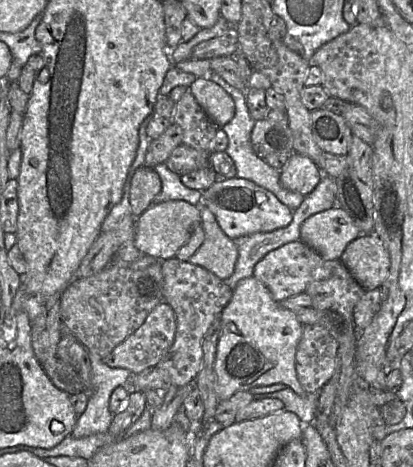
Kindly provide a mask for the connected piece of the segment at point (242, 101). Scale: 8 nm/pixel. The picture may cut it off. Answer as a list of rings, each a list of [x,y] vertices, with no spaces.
[[[213,70],[210,75],[204,75],[202,78],[210,80],[221,86],[234,100],[235,116],[221,129],[226,133],[228,137],[228,146],[225,151],[234,161],[236,167],[236,177],[250,180],[258,186],[261,186],[272,192],[283,204],[287,205],[291,210],[295,211],[302,204],[305,196],[284,188],[280,182],[280,171],[272,168],[265,159],[260,158],[252,147],[251,133],[256,121],[249,114],[247,108],[246,91],[234,88],[218,74],[214,73]]]

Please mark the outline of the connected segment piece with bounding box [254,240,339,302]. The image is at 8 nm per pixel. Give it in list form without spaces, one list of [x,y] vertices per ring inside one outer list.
[[[302,240],[287,243],[262,258],[254,267],[254,277],[262,282],[276,302],[304,293],[315,281],[325,280],[332,276],[339,265],[336,260],[325,260],[318,252]]]

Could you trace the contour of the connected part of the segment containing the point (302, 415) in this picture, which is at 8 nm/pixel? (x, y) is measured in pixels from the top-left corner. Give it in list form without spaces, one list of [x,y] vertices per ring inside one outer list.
[[[285,387],[283,390],[267,393],[257,394],[254,400],[276,398],[283,402],[284,409],[295,413],[302,423],[309,424],[313,421],[316,413],[317,401],[319,393],[307,393],[300,396],[289,387]]]

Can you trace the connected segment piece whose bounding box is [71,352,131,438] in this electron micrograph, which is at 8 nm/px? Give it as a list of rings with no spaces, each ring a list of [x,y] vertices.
[[[88,353],[92,366],[91,388],[86,409],[78,416],[72,431],[74,438],[108,431],[113,420],[109,409],[110,396],[115,388],[126,384],[131,374],[126,368],[109,367],[98,354]]]

